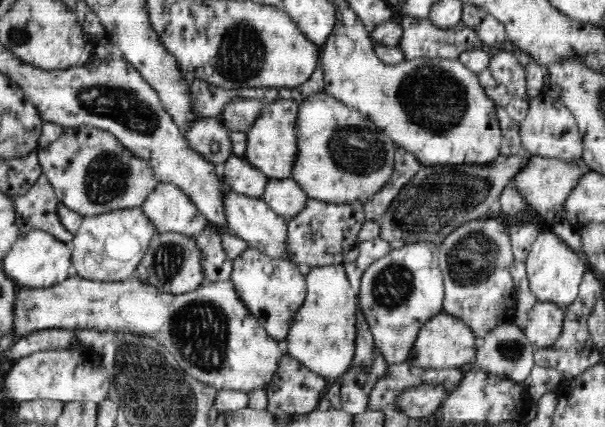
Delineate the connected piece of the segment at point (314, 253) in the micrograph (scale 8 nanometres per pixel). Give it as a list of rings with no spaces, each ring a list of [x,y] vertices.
[[[309,198],[303,211],[288,221],[288,257],[303,271],[315,266],[349,264],[358,256],[357,234],[365,222],[361,201],[337,204]]]

